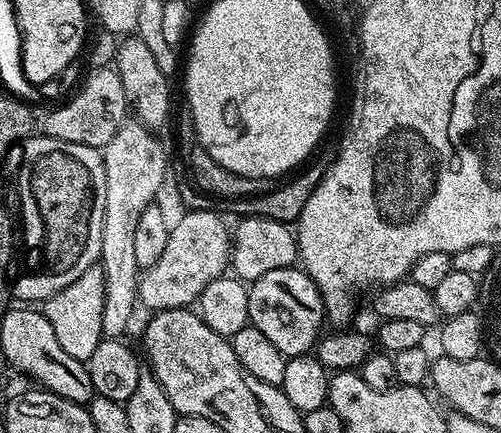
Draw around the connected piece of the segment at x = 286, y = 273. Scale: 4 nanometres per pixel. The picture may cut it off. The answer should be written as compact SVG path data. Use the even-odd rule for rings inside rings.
M301 267L267 271L258 281L248 286L247 311L249 324L254 325L286 357L306 356L322 336L321 324L326 324L325 304L317 284Z

